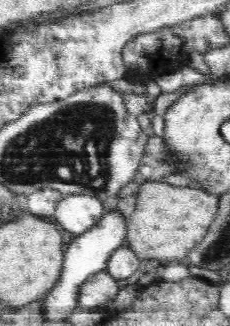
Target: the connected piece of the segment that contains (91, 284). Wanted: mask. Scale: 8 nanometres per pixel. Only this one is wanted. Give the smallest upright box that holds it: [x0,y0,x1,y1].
[77,271,120,309]

